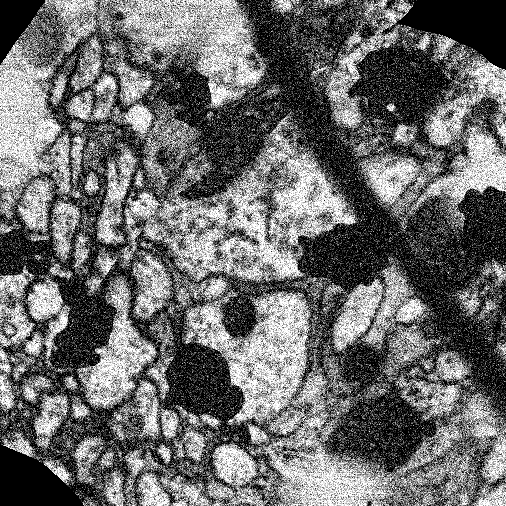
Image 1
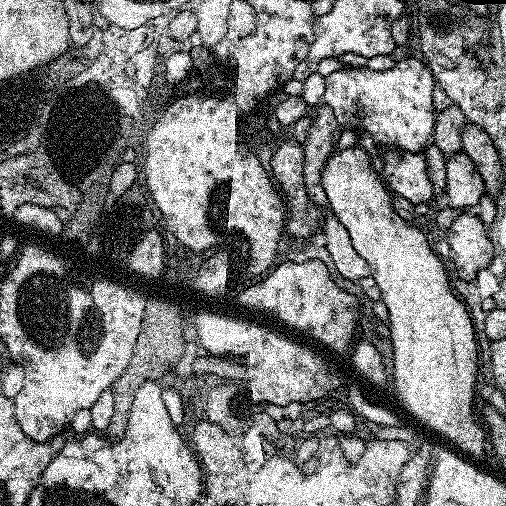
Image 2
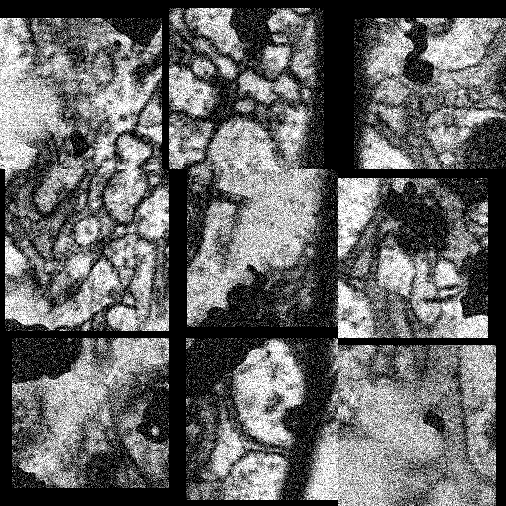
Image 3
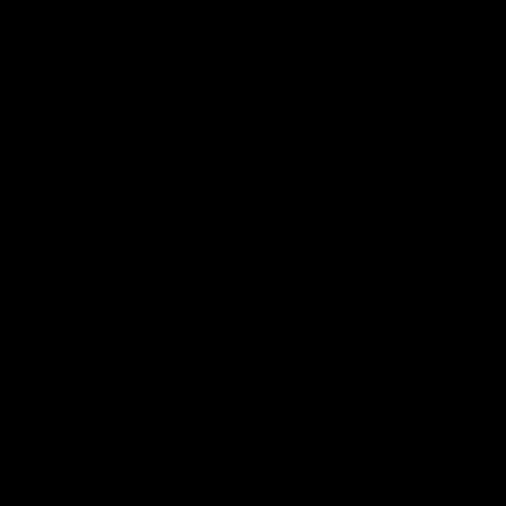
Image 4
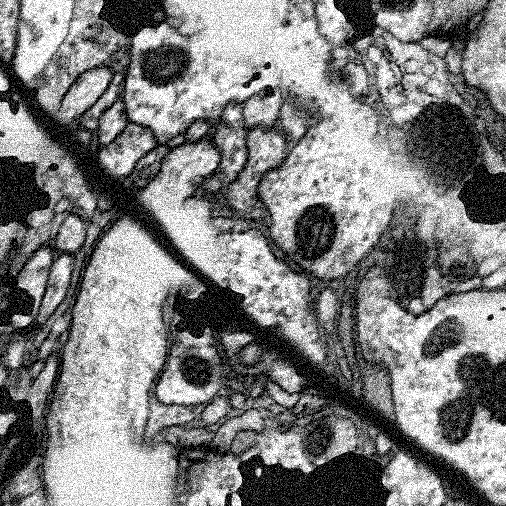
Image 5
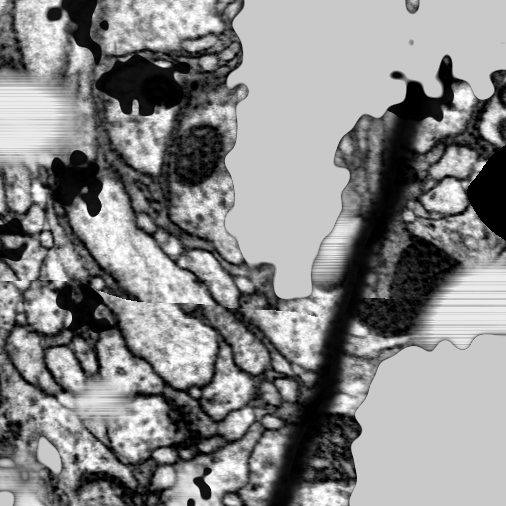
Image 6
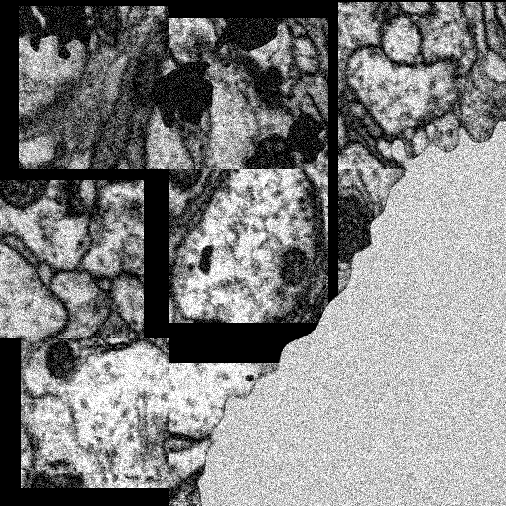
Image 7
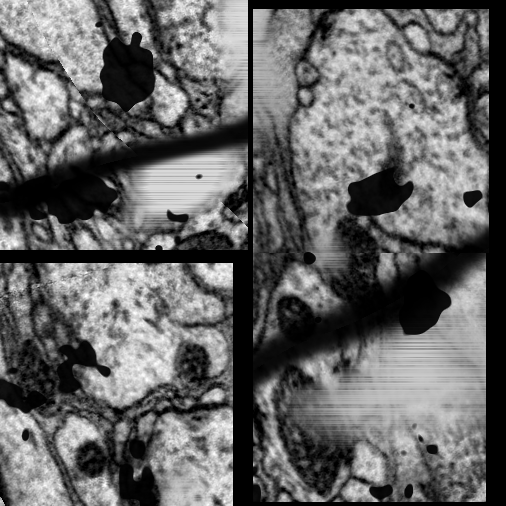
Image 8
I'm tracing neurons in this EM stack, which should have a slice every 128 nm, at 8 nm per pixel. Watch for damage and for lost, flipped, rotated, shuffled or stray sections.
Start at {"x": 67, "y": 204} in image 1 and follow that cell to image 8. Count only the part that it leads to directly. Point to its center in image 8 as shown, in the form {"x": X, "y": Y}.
{"x": 43, "y": 99}

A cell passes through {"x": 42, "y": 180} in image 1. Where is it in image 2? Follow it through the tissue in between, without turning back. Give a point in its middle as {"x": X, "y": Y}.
{"x": 475, "y": 144}

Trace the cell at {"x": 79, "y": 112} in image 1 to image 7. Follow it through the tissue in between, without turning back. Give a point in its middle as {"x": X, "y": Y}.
{"x": 305, "y": 56}

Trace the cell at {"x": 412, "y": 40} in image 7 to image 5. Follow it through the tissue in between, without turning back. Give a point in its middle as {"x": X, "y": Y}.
{"x": 112, "y": 122}

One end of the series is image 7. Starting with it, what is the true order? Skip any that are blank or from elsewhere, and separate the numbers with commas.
7, 8, 5, 2, 6, 3, 1

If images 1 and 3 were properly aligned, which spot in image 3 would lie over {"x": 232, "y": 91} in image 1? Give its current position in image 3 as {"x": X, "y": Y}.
{"x": 285, "y": 370}

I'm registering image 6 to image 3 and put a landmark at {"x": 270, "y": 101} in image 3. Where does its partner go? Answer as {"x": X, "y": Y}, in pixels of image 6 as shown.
{"x": 222, "y": 415}

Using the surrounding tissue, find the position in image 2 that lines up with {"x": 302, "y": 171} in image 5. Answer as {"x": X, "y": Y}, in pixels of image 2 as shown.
{"x": 248, "y": 199}

